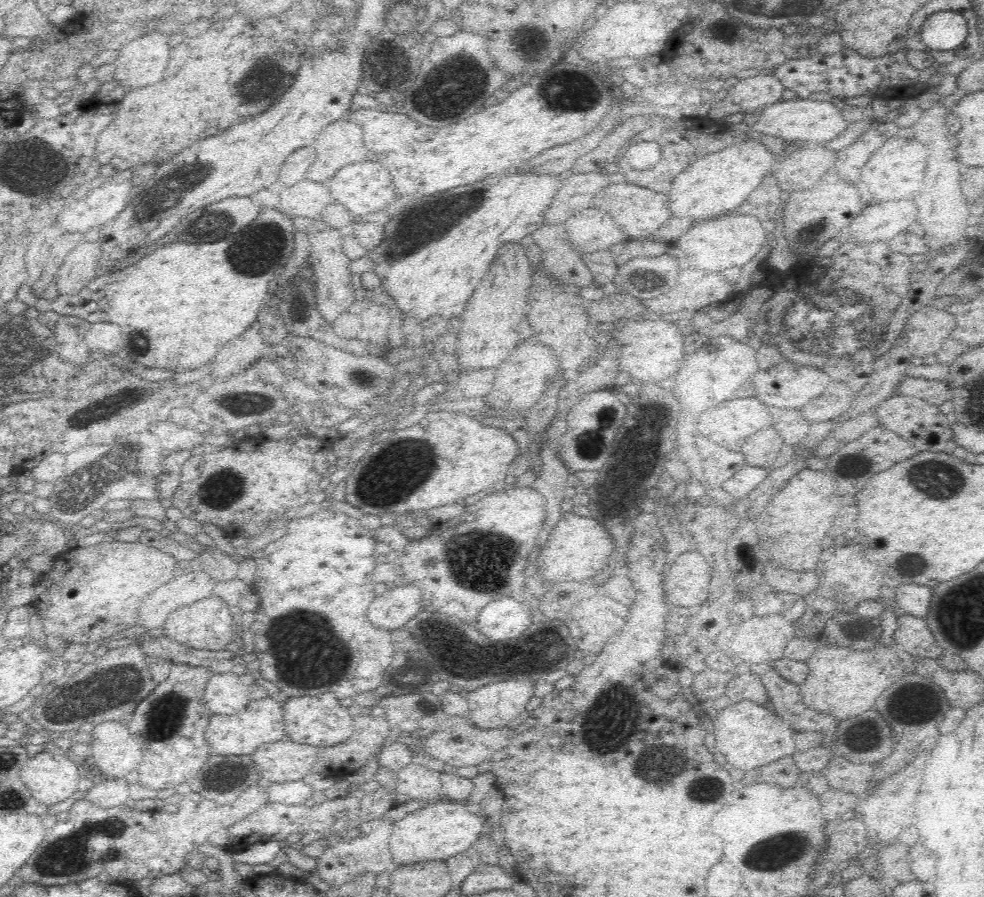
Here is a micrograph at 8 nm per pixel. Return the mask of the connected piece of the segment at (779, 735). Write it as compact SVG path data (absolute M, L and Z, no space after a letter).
M738 702L718 711L713 716L712 736L716 736L716 748L732 766L742 768L744 772L770 764L774 760L782 760L784 756L794 754L792 730L770 710L754 704L754 702Z

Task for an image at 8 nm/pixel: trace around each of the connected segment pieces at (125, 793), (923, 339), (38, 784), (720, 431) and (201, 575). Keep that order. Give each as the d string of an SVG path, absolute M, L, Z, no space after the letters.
M125 777L106 779L106 782L94 785L84 796L100 808L114 808L124 804L128 796L134 796L135 789Z
M930 304L916 311L906 322L904 329L910 354L936 354L942 348L942 334L950 334L950 326L954 326L954 316L946 310L936 310Z
M53 748L40 751L22 767L21 777L31 795L48 807L70 798L78 790L82 777L76 758L72 762L72 758L68 758L70 754L62 754Z
M736 398L706 410L700 416L700 432L730 448L740 450L742 442L772 424L772 416L758 398Z
M188 571L184 576L180 574L180 578L174 578L168 584L160 586L142 602L138 624L150 630L162 628L166 616L172 610L214 594L214 588L216 582L206 571Z

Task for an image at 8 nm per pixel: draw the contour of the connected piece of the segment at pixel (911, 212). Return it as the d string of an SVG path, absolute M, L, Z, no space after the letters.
M912 200L882 202L866 208L852 222L852 236L860 242L890 240L896 234L908 230L916 222L916 206Z

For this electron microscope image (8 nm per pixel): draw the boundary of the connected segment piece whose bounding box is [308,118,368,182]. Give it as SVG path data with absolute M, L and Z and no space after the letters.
M348 118L328 124L320 134L320 142L316 142L318 158L324 160L314 160L308 178L324 182L334 176L340 166L366 160L368 150L362 142L362 134L362 126L350 122Z

